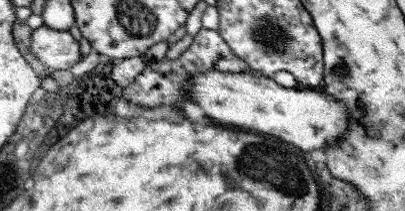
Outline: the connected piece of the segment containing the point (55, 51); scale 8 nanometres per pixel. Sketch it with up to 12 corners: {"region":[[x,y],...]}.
{"region":[[31,31],[28,51],[49,71],[82,59],[68,31]]}

